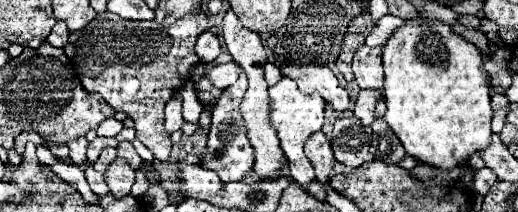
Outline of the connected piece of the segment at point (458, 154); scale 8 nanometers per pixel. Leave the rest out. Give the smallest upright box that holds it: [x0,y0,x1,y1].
[384,21,490,171]

